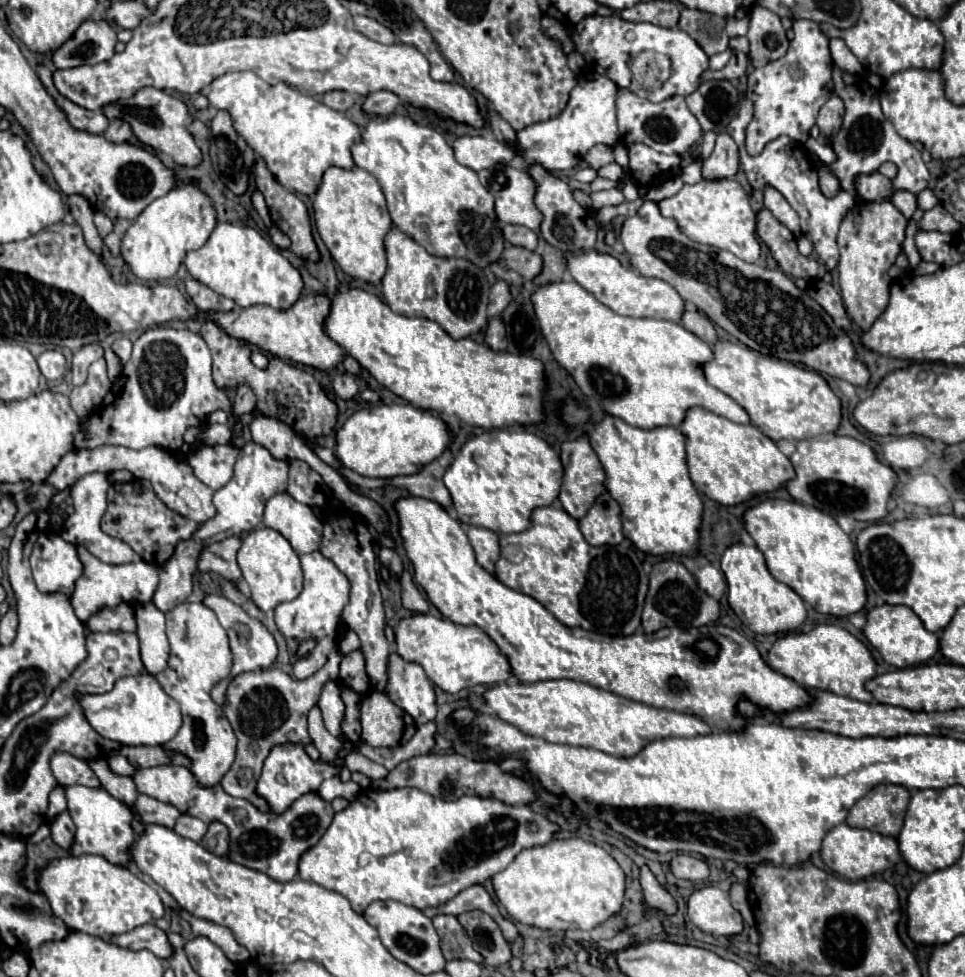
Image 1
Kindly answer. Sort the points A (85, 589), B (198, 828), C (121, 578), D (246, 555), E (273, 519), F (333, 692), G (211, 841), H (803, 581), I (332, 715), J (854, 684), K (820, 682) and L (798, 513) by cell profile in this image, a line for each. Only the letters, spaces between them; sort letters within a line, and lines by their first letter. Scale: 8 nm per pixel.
A C
B
D
E
F I
G
H L
J K

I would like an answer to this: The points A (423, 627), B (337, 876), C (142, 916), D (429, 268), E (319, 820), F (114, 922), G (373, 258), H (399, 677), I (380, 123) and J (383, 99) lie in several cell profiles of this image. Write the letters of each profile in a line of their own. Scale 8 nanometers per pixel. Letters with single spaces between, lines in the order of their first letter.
A
B
C F
D
E
G
H
I
J

